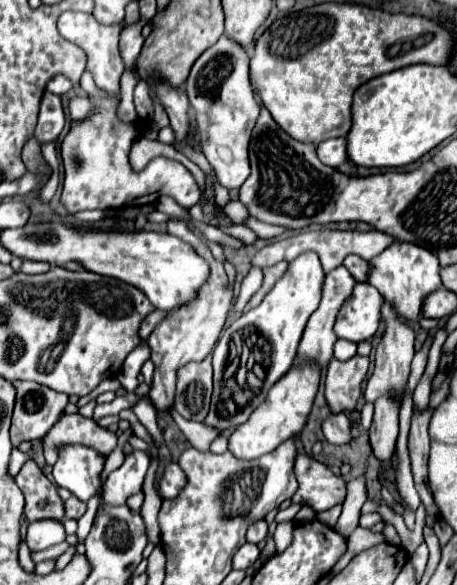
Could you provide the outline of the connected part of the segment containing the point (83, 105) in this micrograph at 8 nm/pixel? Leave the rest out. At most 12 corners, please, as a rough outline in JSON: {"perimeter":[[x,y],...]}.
{"perimeter":[[89,98],[69,100],[73,120],[87,118],[93,110]]}

